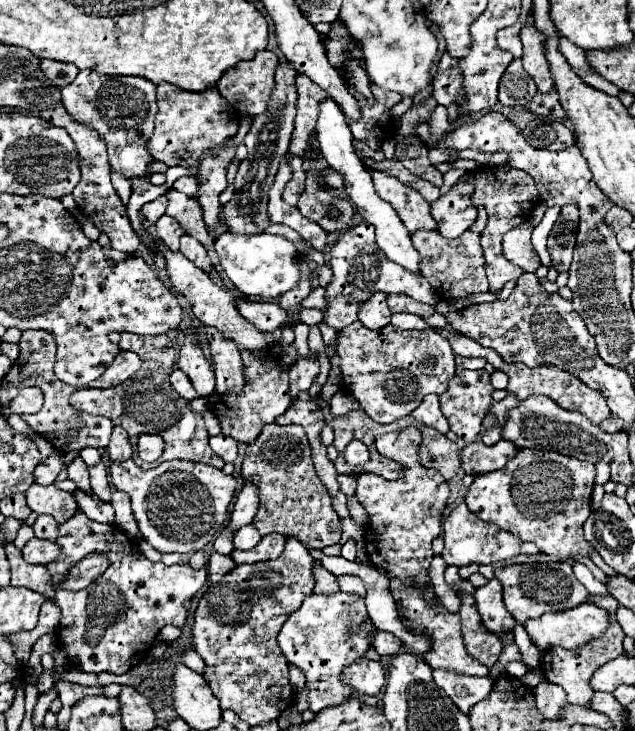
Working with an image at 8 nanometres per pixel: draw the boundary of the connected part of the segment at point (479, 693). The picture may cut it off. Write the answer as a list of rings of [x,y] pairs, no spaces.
[[[434,669],[434,683],[456,703],[462,713],[468,713],[472,705],[486,699],[492,691],[492,681],[488,677],[470,677],[460,673],[446,673]]]

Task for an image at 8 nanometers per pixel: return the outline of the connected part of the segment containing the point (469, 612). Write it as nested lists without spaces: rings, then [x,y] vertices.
[[[462,601],[460,619],[466,650],[490,669],[502,651],[502,643],[492,633],[484,633],[480,627],[480,615],[476,613],[476,607],[470,605],[470,601]]]

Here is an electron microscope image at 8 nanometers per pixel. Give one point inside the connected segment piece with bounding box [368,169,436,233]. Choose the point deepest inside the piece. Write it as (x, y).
(415, 213)

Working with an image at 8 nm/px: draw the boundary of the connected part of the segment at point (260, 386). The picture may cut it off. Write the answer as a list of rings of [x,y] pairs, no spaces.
[[[240,349],[242,353],[242,363],[246,365],[246,389],[242,397],[218,397],[218,393],[210,395],[210,409],[220,421],[222,433],[230,435],[236,441],[250,443],[258,437],[264,425],[272,423],[282,411],[286,411],[292,403],[290,397],[290,381],[288,381],[288,371],[280,371],[280,361],[272,359],[270,353],[266,357],[254,357],[250,351]]]

